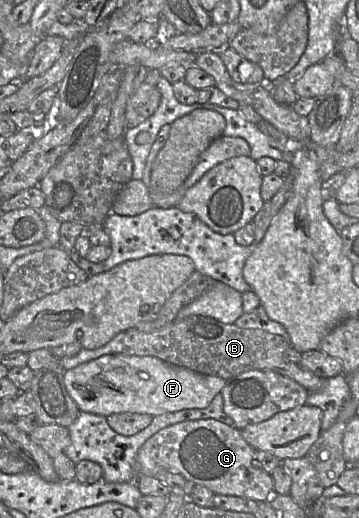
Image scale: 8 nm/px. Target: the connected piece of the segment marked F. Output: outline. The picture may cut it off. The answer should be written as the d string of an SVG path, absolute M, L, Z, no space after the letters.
M109 354L65 370L64 384L81 411L107 417L114 413L162 415L205 408L227 380L167 363L154 356Z

